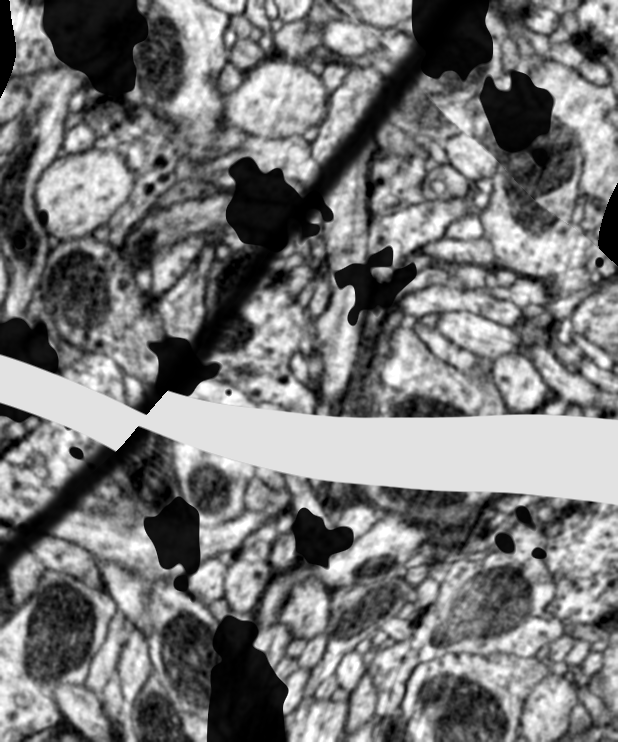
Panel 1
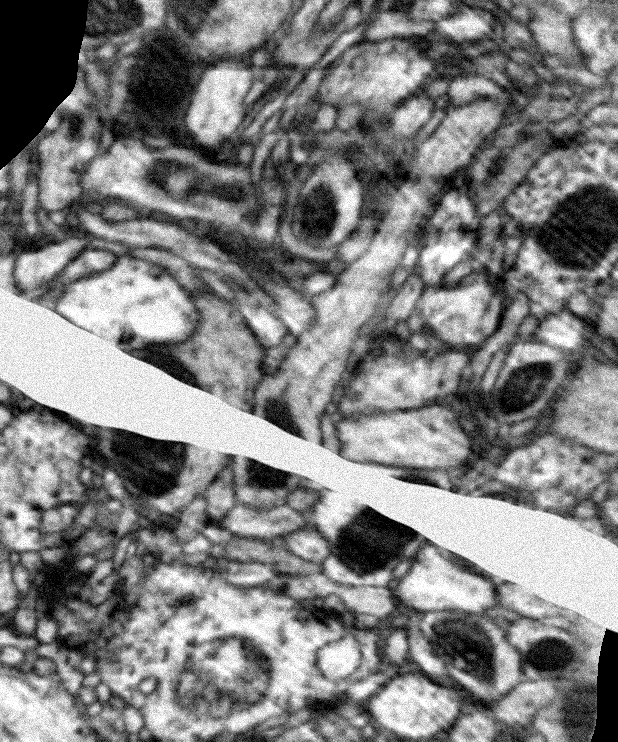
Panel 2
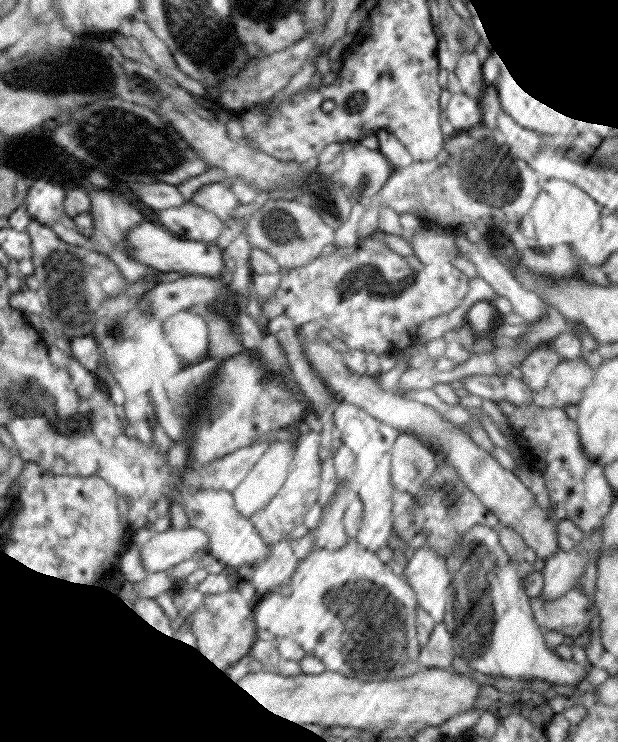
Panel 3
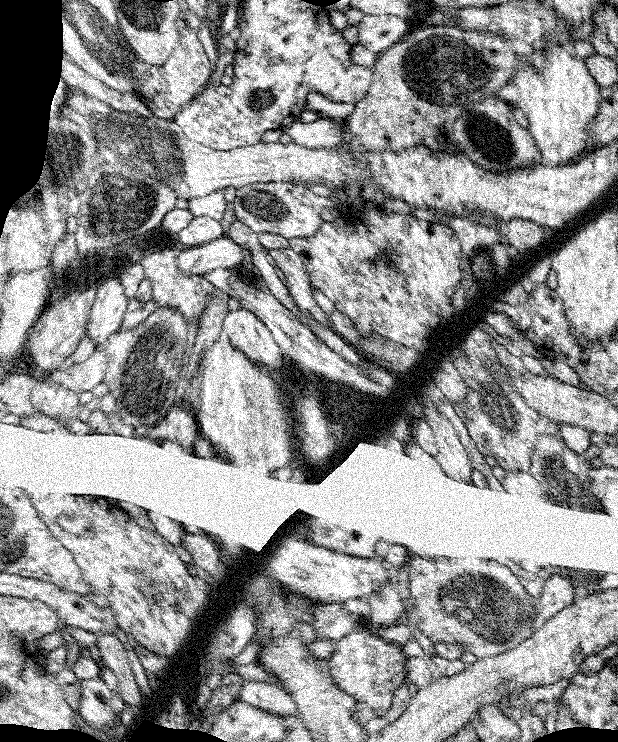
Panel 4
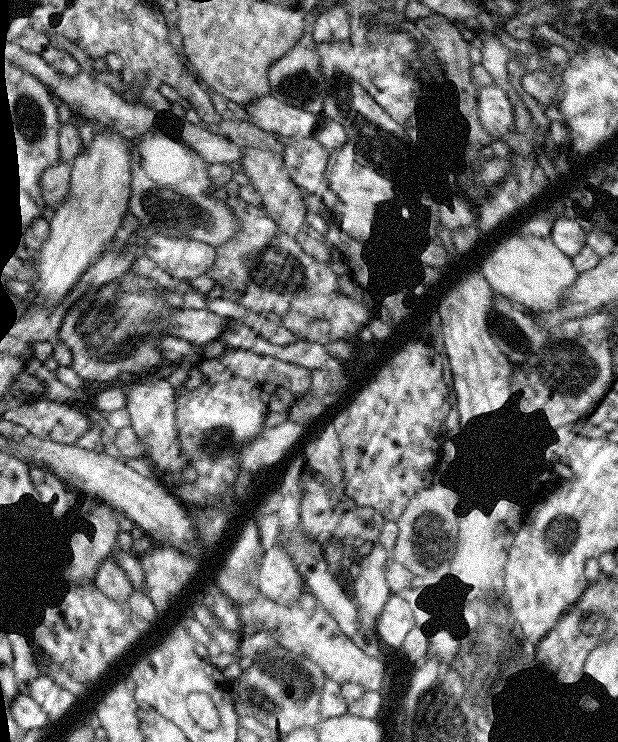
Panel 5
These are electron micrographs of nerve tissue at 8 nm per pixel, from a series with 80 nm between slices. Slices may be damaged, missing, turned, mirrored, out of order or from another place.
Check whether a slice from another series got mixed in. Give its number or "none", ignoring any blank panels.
2

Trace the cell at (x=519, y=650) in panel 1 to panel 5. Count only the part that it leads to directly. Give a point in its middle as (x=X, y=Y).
(x=159, y=658)

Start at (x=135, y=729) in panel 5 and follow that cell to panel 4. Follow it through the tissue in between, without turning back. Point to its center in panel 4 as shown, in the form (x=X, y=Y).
(x=74, y=610)

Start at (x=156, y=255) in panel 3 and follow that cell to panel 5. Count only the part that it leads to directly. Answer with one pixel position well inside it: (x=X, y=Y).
(x=372, y=591)

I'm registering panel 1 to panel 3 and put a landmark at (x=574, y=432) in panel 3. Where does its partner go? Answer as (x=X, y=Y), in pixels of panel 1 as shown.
(x=327, y=126)

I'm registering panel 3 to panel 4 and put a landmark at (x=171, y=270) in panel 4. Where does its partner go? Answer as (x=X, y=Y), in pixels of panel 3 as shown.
(x=128, y=236)

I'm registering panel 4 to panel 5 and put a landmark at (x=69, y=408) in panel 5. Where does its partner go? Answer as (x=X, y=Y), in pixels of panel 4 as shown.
(x=387, y=652)

